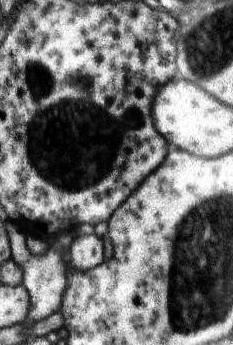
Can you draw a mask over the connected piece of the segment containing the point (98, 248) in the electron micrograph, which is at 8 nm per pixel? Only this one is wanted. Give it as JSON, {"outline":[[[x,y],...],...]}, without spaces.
{"outline":[[[94,234],[76,236],[70,250],[68,250],[68,258],[70,258],[70,266],[80,272],[94,270],[96,266],[100,266],[106,260],[104,258],[104,244]]]}

